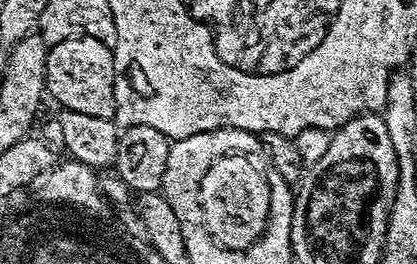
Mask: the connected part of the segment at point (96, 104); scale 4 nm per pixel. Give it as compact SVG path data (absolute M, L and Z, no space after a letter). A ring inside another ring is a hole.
M74 33L69 39L48 48L45 57L45 90L48 98L62 103L60 106L64 110L113 119L117 114L117 105L113 101L114 89L113 48L97 41L95 37L80 33Z

